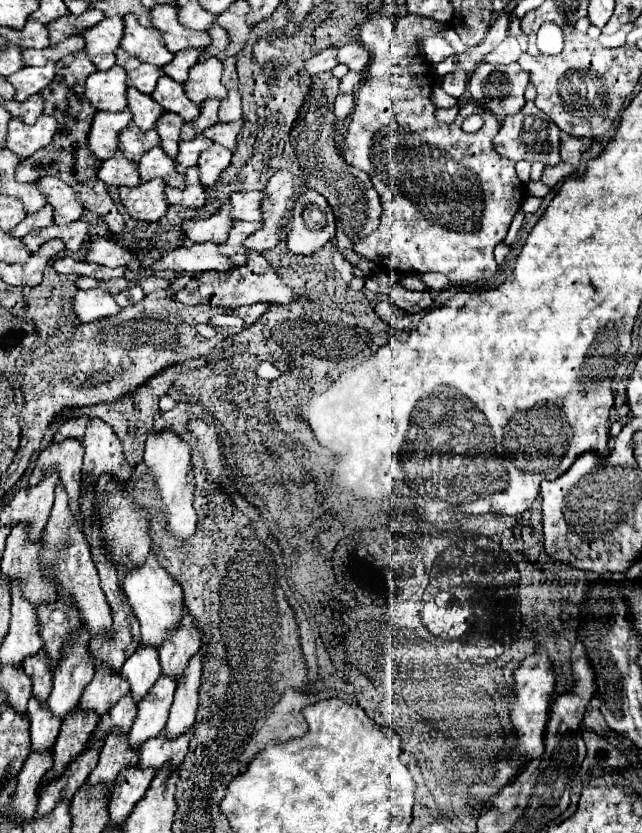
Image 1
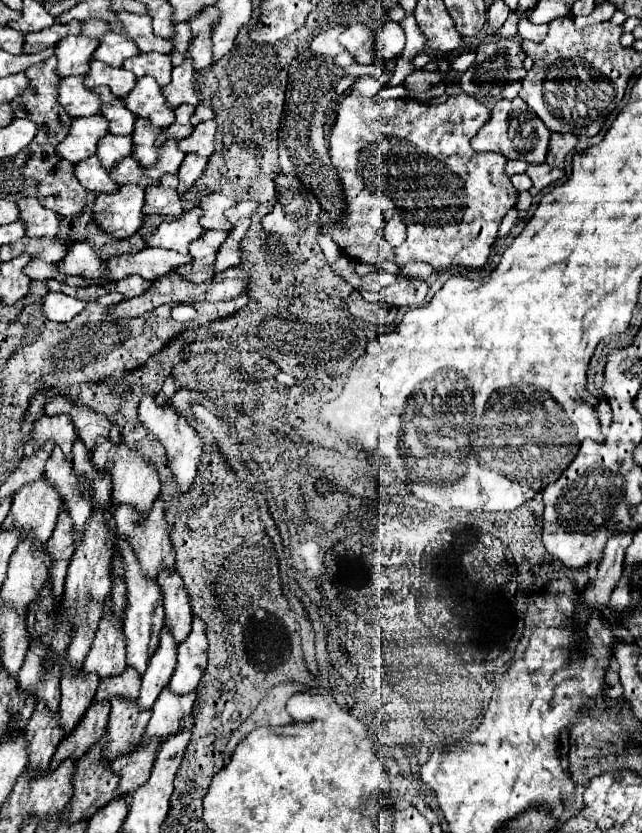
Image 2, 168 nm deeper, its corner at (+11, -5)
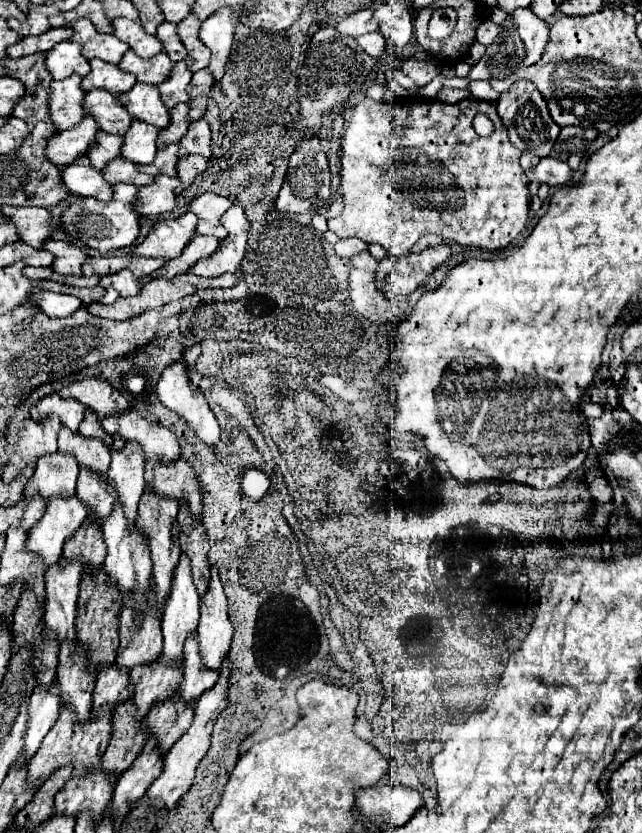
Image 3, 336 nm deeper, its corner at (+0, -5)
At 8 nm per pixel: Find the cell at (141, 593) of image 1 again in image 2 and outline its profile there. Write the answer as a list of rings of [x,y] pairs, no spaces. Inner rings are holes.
[[[157,497],[153,501],[153,507],[147,513],[139,513],[131,505],[119,505],[115,511],[117,521],[117,535],[125,535],[137,553],[137,559],[141,561],[141,569],[147,577],[157,577],[161,569],[173,569],[175,567],[175,553],[171,545],[171,527],[165,521],[165,501]]]

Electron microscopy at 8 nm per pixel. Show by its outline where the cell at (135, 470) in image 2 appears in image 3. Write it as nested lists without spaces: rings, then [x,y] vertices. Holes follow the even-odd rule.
[[[134,409],[118,417],[104,417],[102,427],[110,437],[120,435],[124,441],[136,441],[144,451],[144,461],[160,461],[170,465],[180,459],[176,435],[162,425],[148,425],[148,421]]]

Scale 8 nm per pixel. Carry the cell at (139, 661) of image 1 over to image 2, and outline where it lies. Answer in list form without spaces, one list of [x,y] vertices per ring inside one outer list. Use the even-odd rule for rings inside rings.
[[[117,535],[115,537],[117,543],[117,551],[119,557],[123,559],[123,579],[127,585],[127,607],[123,613],[123,629],[125,629],[125,637],[127,637],[127,665],[131,665],[133,669],[137,669],[137,673],[145,673],[149,657],[155,653],[157,645],[159,645],[159,631],[163,627],[163,619],[165,619],[165,611],[163,611],[163,597],[161,597],[161,589],[159,583],[149,577],[145,577],[145,573],[141,571],[141,565],[135,557],[135,551],[131,549],[131,545],[125,541],[125,537]]]

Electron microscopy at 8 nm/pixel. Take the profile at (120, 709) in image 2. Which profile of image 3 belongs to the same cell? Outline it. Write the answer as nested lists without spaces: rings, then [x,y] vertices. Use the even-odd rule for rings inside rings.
[[[162,659],[156,665],[138,665],[130,671],[130,685],[134,687],[132,701],[136,705],[136,721],[142,721],[152,705],[168,701],[176,695],[176,689],[182,685],[182,665],[166,667]]]

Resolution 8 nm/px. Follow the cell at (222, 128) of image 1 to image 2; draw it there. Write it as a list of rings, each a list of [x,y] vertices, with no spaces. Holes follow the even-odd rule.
[[[203,121],[197,127],[193,127],[193,133],[185,139],[181,139],[177,143],[179,151],[183,153],[197,153],[197,155],[205,155],[209,157],[215,149],[213,149],[213,133],[217,129],[217,123],[211,121]]]

